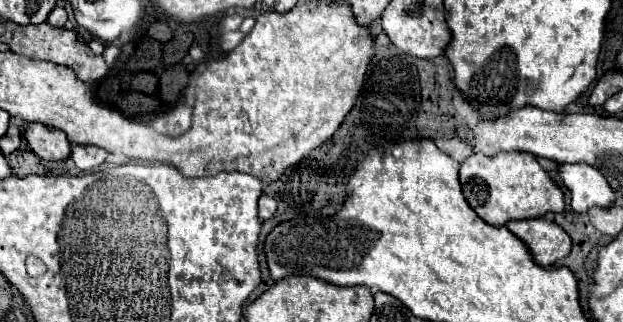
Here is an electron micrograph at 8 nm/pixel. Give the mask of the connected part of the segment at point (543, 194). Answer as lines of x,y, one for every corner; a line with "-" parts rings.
499,151
495,155
475,153
459,169
463,195
473,211
489,225
501,227
511,219
537,219
545,213
559,213
565,207
563,191
529,153

